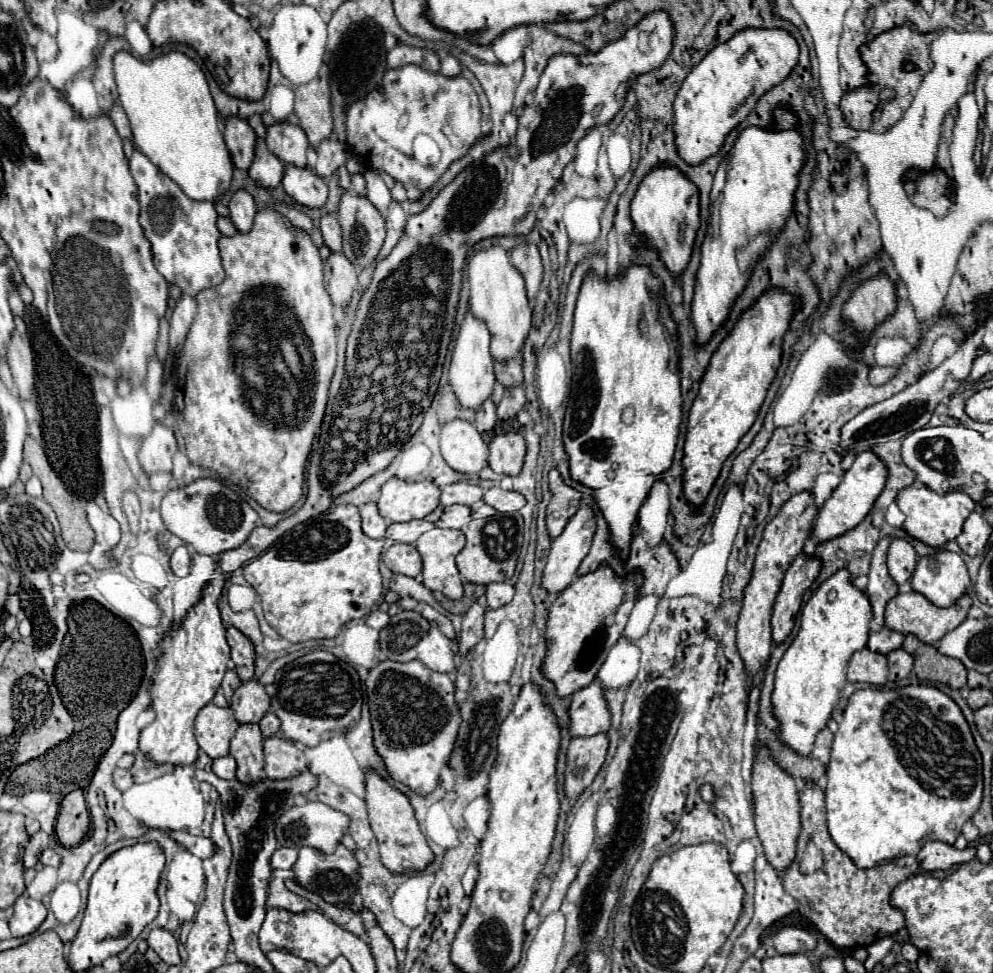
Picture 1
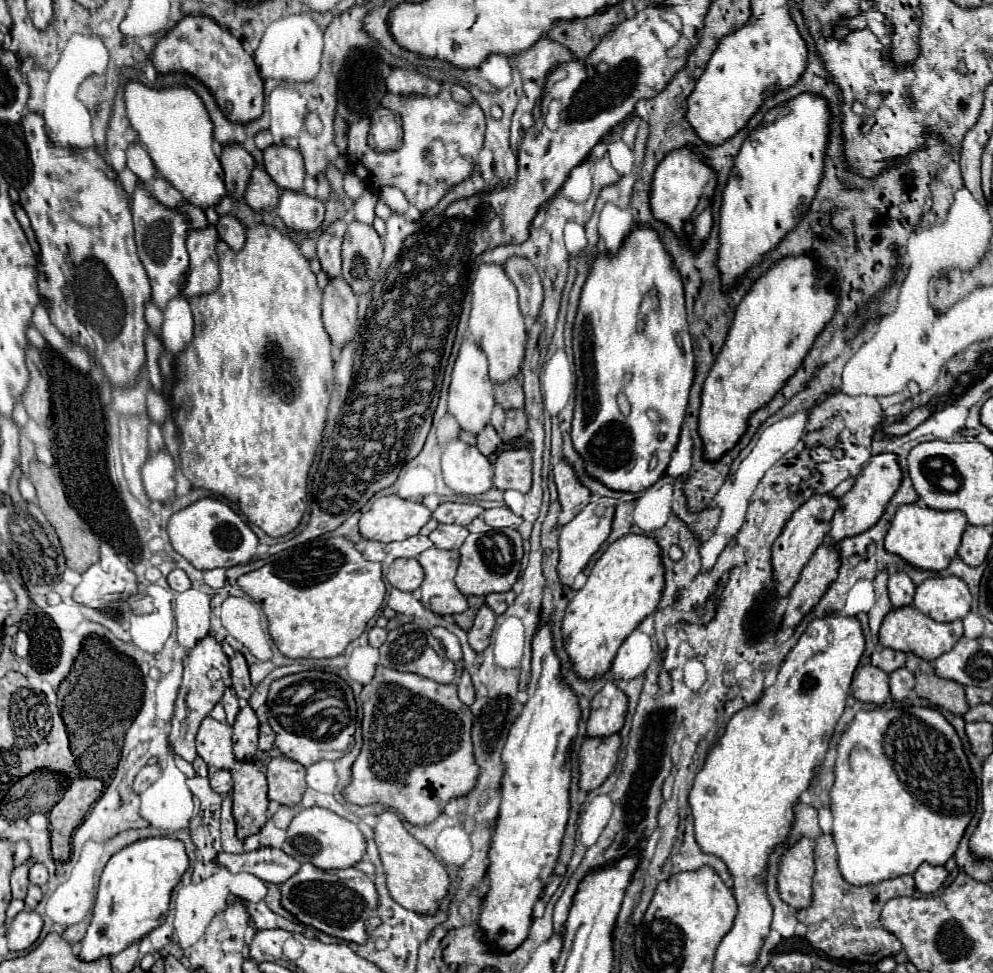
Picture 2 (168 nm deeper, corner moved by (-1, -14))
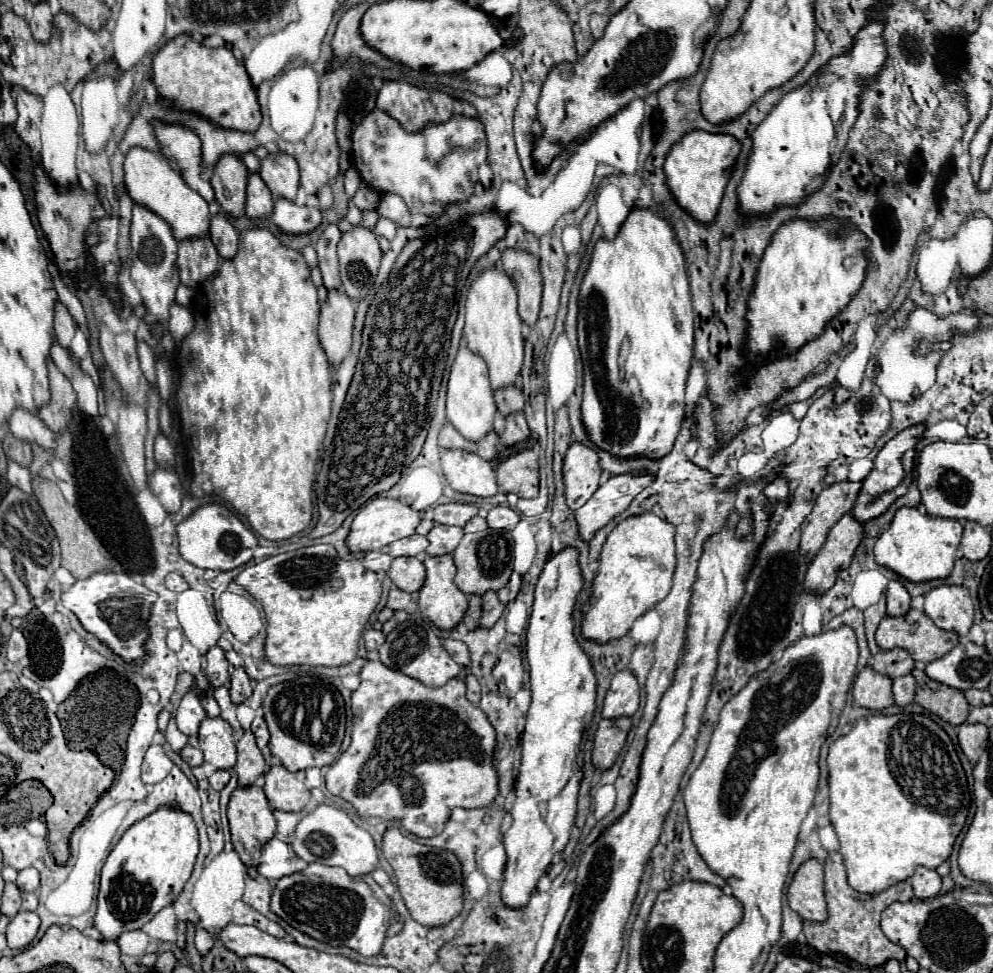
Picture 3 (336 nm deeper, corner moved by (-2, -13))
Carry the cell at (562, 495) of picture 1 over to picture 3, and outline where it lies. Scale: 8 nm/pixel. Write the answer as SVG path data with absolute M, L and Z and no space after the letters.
M575 441L569 447L563 461L565 497L569 509L577 511L591 499L591 495L599 487L599 477L601 477L601 467L597 451Z

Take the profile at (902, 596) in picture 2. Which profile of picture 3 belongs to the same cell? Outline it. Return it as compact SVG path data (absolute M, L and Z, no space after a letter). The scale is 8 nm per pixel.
M889 581L887 587L887 615L897 617L905 615L911 607L911 597L907 589L901 585L901 581Z

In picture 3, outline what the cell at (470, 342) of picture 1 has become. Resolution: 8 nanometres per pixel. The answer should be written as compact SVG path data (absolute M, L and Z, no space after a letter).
M467 345L459 347L459 353L451 365L449 385L447 385L447 421L467 439L479 441L493 429L493 417L497 413L493 391L489 387L487 365L483 359L469 351Z

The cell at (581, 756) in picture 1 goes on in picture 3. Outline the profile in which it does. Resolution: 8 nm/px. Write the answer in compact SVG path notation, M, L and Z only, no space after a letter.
M619 717L619 719L603 719L595 733L595 745L593 745L593 763L601 769L609 769L619 751L625 745L627 733L631 729L631 717Z

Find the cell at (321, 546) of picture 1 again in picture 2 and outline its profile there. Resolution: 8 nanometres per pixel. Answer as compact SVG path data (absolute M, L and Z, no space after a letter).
M332 534L280 552L262 568L240 576L238 586L260 604L268 618L268 632L274 644L288 658L332 658L342 654L344 648L366 630L366 624L380 610L386 596L380 564L364 560L354 542L346 540L346 536Z

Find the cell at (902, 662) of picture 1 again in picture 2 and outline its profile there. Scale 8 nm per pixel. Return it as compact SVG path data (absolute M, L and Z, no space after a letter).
M898 668L890 674L890 694L894 700L904 700L914 688L914 676L906 668Z

